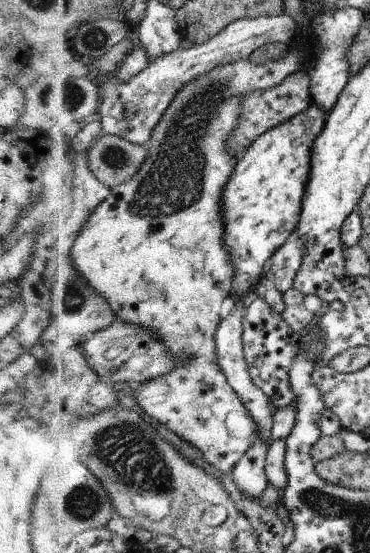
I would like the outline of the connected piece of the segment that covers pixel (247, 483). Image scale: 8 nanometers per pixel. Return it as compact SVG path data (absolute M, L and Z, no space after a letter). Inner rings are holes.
M258 436L257 442L233 470L232 476L238 488L247 497L252 496L260 500L271 484L266 469L271 446L264 436Z

